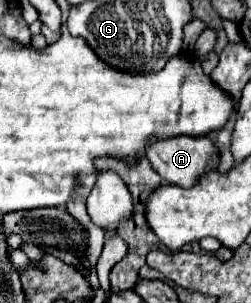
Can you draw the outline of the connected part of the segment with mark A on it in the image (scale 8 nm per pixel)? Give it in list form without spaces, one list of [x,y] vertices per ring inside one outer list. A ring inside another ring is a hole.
[[[174,136],[168,140],[156,140],[150,142],[146,148],[146,158],[150,160],[152,168],[156,168],[156,172],[160,174],[160,178],[168,184],[176,184],[182,188],[190,188],[204,172],[218,166],[220,156],[216,156],[216,146],[214,140],[204,136],[204,138],[192,138],[192,136]]]

